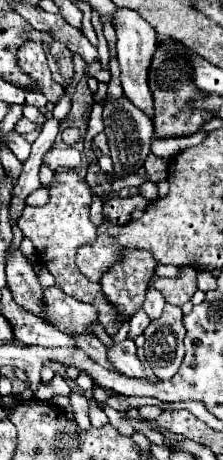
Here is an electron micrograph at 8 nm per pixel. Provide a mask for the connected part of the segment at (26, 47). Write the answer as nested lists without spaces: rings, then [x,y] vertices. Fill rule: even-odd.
[[[26,41],[18,49],[16,59],[18,59],[18,67],[22,69],[22,73],[26,73],[32,81],[30,91],[44,93],[50,103],[56,103],[62,97],[64,87],[54,83],[50,69],[48,69],[48,63],[46,63],[46,51],[44,51],[42,43]]]

